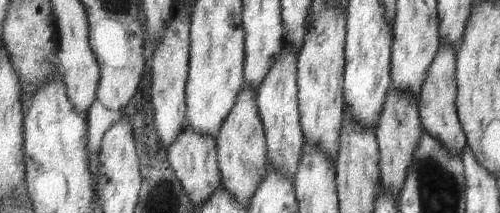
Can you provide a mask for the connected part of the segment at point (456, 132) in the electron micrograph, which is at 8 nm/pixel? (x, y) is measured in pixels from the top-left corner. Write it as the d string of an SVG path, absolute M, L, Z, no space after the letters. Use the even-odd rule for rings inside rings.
M441 39L441 49L438 49L438 56L434 59L434 64L430 65L429 77L426 77L425 85L422 85L419 110L424 129L438 137L438 141L442 141L442 145L446 145L452 153L462 154L468 141L465 126L458 115L457 96L457 49L446 39Z

